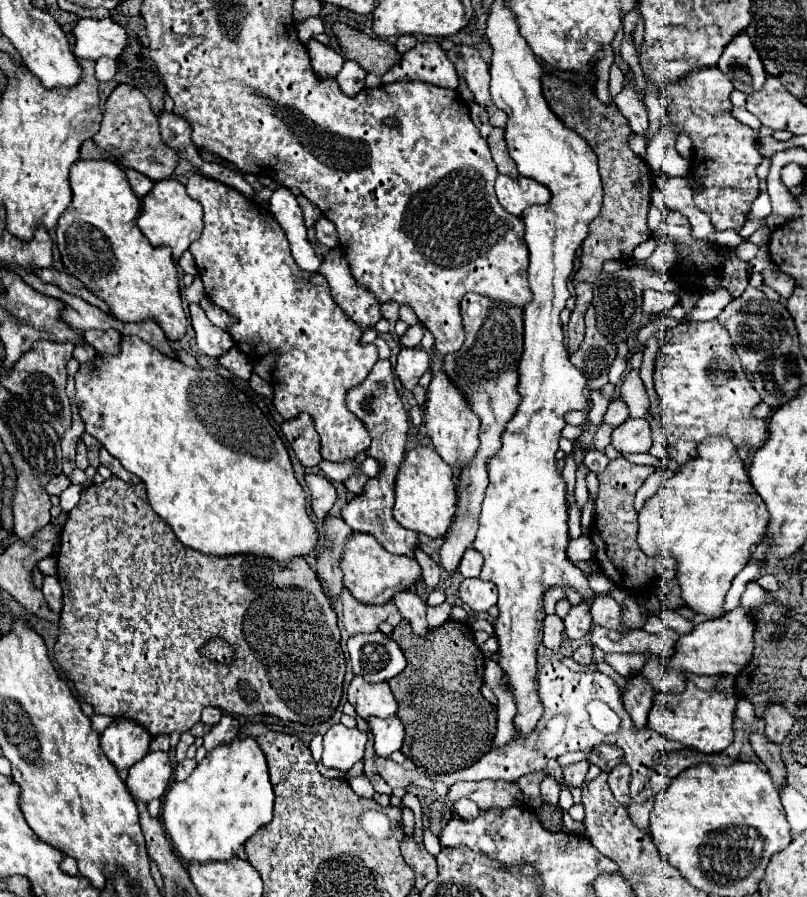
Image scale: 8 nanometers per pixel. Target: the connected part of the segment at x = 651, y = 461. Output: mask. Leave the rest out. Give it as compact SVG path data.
M648 453L644 454L622 454L628 461L640 465L653 465L659 468L659 460Z

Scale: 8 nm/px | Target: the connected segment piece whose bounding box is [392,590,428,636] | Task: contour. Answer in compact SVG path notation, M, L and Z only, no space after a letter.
M400 592L394 594L392 602L396 602L396 608L400 610L402 618L406 618L414 630L414 634L424 636L428 632L428 624L426 624L426 602L416 594L416 592Z

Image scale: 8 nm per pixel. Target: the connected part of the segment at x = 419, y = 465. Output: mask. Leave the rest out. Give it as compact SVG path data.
M418 446L404 456L396 478L394 518L400 526L426 534L430 538L444 538L456 512L456 484L450 466L432 450Z

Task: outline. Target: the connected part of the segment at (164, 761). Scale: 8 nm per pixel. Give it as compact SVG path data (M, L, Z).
M148 752L128 770L126 786L132 796L142 802L162 798L172 780L172 764L168 752Z

